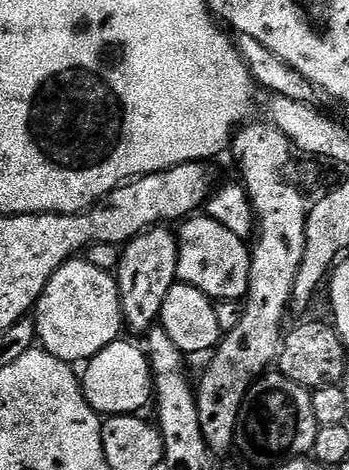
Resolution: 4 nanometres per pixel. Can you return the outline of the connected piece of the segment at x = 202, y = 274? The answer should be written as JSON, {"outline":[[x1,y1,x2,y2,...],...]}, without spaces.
{"outline":[[188,217,178,224,179,258,175,274,178,282,201,289,212,301,239,301,246,296,247,278,251,268,248,244,238,239,225,225,206,217]]}

